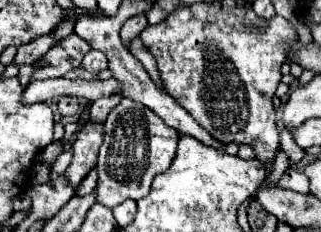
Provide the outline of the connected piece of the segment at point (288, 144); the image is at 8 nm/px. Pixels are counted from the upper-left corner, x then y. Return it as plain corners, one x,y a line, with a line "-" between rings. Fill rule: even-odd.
282,129
280,132
280,148
288,156
290,166
299,162
305,154
305,151
296,144
286,129

